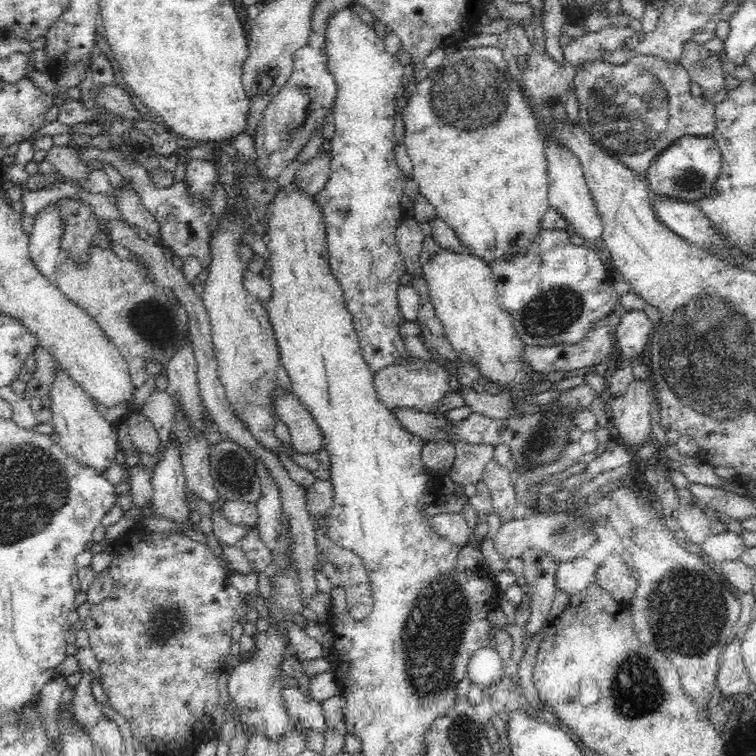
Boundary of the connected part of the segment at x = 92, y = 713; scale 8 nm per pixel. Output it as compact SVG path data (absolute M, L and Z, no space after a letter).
M80 670L82 678L74 687L75 694L71 700L72 717L76 723L81 724L88 732L96 727L96 723L102 718L102 708L92 695L92 670Z

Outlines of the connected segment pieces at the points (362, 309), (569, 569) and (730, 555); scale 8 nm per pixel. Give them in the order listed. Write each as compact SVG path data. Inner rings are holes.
M351 3L328 20L324 51L327 54L329 71L334 75L337 95L333 104L331 120L335 124L330 152L330 179L322 191L315 196L318 206L325 214L326 244L329 248L329 262L334 277L342 285L346 308L353 318L363 360L372 375L410 356L404 348L404 336L398 334L398 326L404 324L404 315L398 305L399 279L404 274L405 264L396 238L398 223L404 218L400 207L407 177L400 171L394 150L397 146L394 135L394 109L396 92L404 74L404 65L388 53L384 39L379 38L373 26L364 23L354 12Z
M582 558L559 563L556 572L556 588L568 595L578 594L578 590L586 590L586 587L594 580L596 574L596 562Z
M727 529L710 535L700 546L705 558L716 563L738 560L745 549L742 537Z

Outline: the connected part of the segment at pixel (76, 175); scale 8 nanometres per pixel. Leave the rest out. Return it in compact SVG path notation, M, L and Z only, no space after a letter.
M52 146L47 152L45 160L56 167L60 178L64 177L68 181L78 180L78 185L85 184L89 167L81 162L78 150L64 146Z

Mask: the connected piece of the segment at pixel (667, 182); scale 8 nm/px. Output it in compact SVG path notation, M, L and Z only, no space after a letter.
M687 135L655 156L647 170L646 178L650 181L652 194L661 200L698 204L718 181L722 162L721 151L713 137Z

